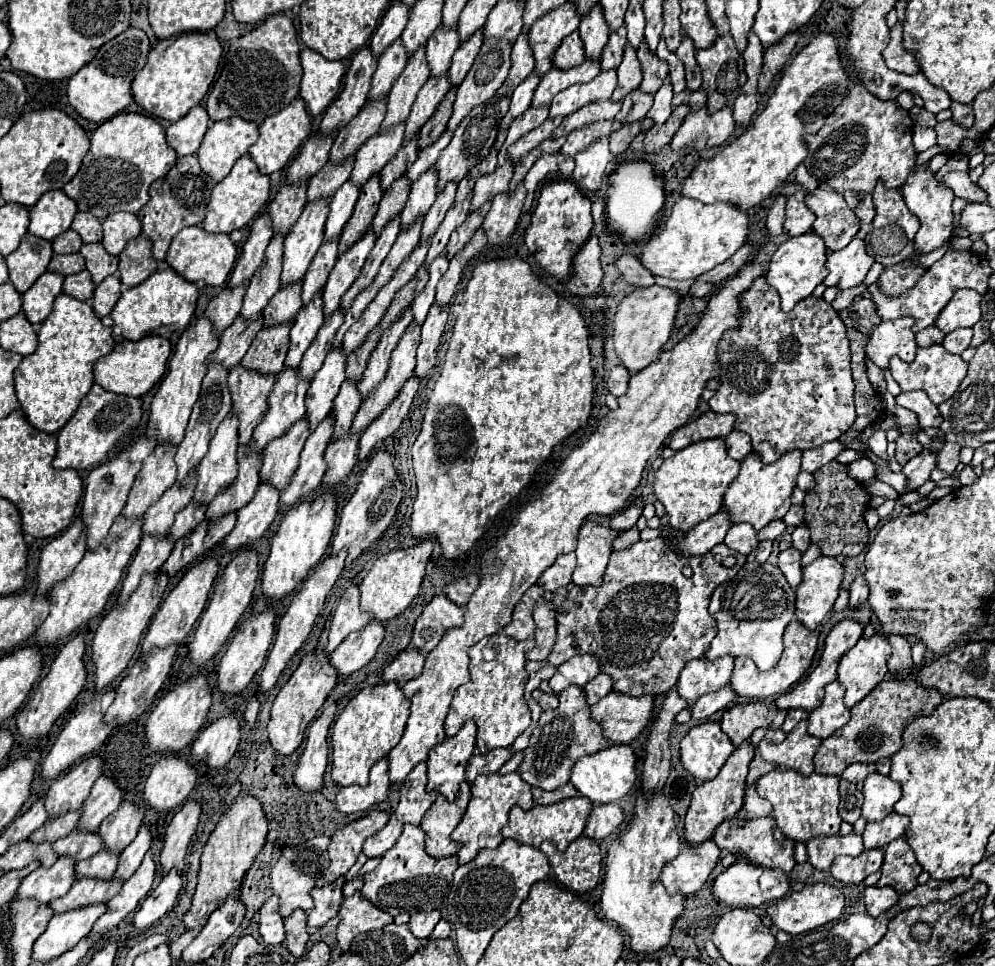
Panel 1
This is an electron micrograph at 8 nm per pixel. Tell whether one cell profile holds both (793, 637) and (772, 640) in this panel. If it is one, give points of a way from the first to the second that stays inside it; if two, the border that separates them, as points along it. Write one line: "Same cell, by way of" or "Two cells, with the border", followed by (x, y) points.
Two cells, with the border (735, 658), (741, 656), (750, 658), (760, 671), (769, 671), (778, 663), (784, 652), (783, 634), (788, 623), (795, 618)

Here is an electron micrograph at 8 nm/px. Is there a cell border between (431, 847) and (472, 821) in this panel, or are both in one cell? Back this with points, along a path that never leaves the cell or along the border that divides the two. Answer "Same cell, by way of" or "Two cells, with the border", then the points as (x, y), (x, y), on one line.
Two cells, with the border (457, 855), (461, 849), (461, 843), (452, 839), (452, 833), (460, 824), (468, 808), (468, 803), (470, 803), (471, 784)

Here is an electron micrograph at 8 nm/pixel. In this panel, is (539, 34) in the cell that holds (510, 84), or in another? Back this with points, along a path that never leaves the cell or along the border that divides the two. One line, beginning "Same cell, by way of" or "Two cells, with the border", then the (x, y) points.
Two cells, with the border (526, 33), (527, 42), (530, 44), (531, 47), (531, 54), (533, 54), (535, 59), (535, 67), (533, 70), (533, 74)

